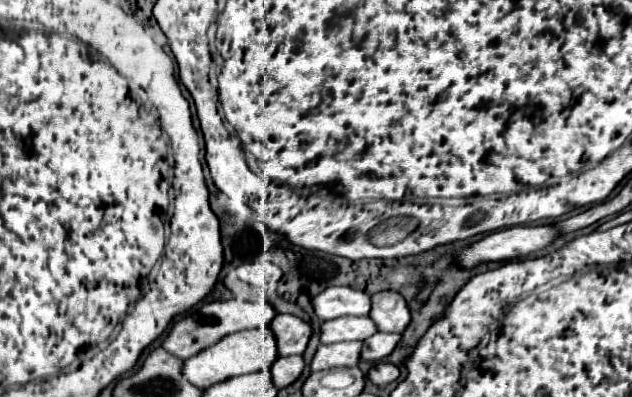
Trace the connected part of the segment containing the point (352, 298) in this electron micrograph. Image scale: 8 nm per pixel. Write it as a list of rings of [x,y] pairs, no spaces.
[[[330,287],[312,301],[320,319],[336,319],[344,315],[368,315],[372,309],[370,295],[352,287]]]

